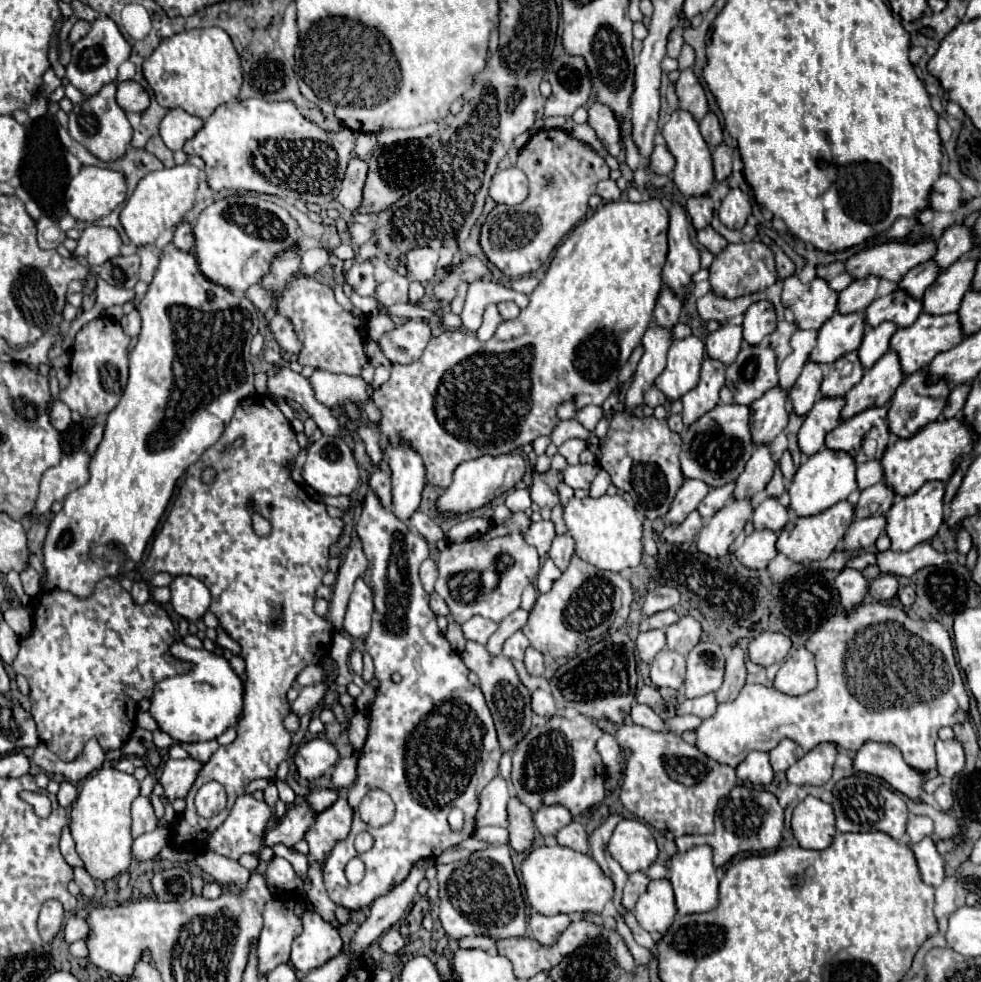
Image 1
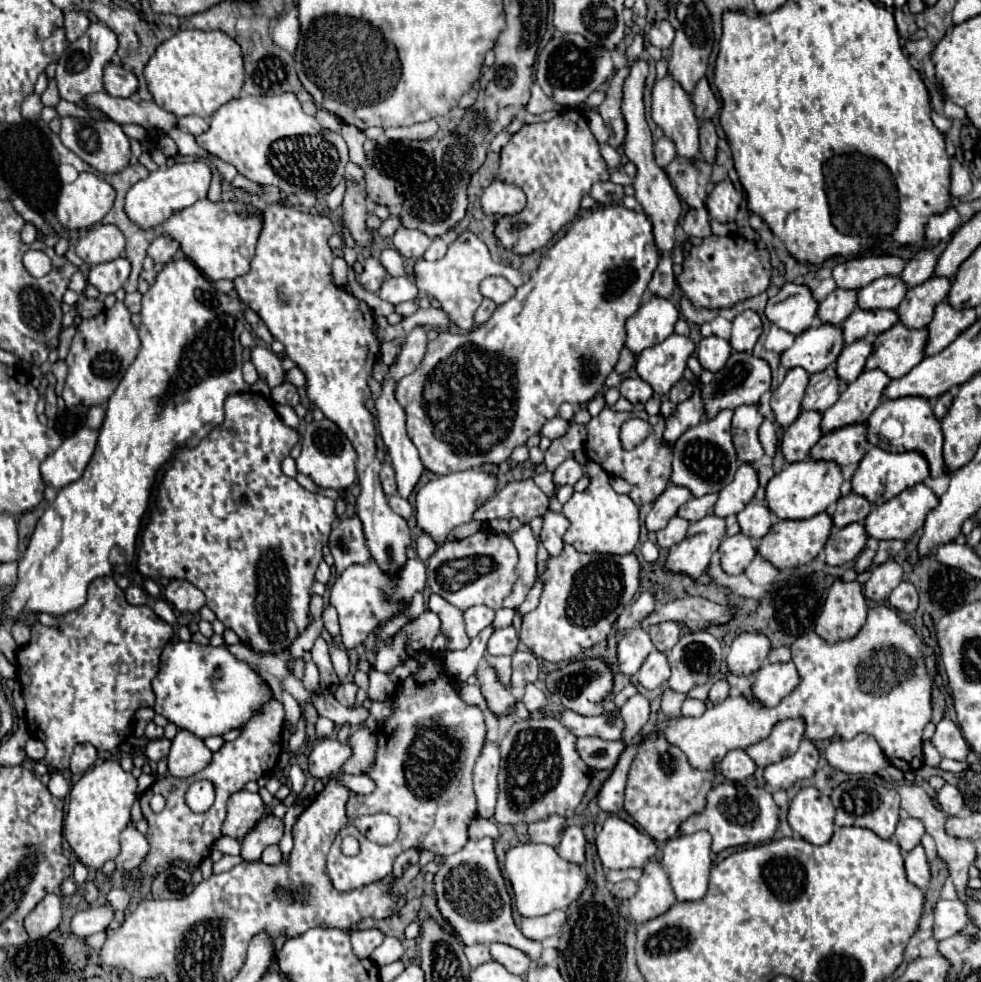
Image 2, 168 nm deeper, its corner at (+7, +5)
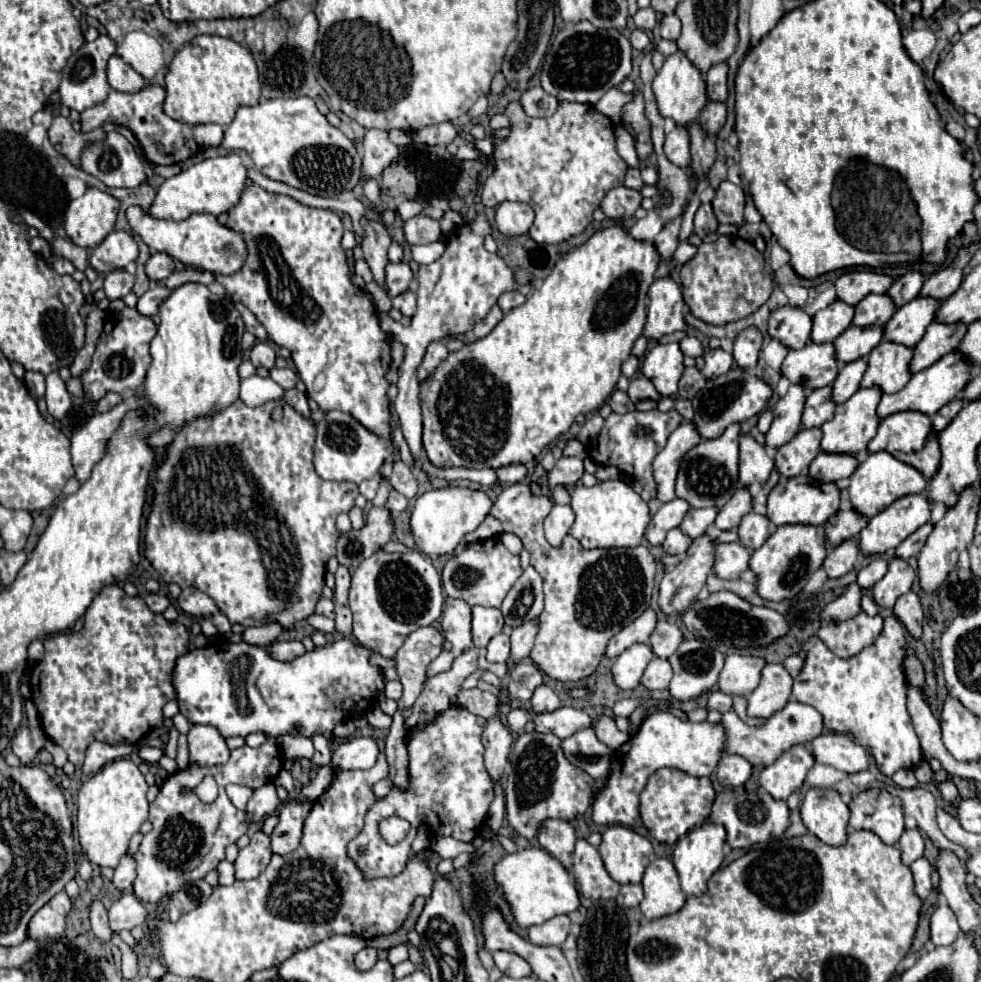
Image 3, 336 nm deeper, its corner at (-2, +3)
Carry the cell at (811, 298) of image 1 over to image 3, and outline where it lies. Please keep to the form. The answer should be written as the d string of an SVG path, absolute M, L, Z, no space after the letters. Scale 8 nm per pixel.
M781 307L769 317L769 335L781 341L787 349L805 347L811 335L811 317L803 309Z

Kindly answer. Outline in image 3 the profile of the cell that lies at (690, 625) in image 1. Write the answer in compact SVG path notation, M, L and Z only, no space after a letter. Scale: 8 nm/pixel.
M657 621L657 627L649 639L649 647L657 657L669 659L677 651L681 641L683 641L683 635L673 621Z

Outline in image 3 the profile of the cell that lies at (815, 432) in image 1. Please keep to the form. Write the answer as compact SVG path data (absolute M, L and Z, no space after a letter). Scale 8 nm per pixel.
M801 429L793 441L785 443L777 449L775 469L779 475L791 479L795 475L807 475L803 471L809 469L809 463L819 453L821 429Z

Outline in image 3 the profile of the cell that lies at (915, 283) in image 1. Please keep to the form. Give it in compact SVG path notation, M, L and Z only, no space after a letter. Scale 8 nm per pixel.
M867 295L859 305L855 305L853 325L869 327L869 325L885 325L895 313L895 305L889 295Z

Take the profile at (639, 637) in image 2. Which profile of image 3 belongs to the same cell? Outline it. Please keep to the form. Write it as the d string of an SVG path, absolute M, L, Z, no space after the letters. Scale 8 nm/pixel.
M637 643L625 649L611 665L611 675L615 685L619 689L635 689L651 659L653 659L653 651L647 643Z

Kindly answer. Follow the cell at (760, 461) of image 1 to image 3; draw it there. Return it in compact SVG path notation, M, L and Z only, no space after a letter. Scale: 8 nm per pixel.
M741 487L733 493L733 497L725 503L725 507L719 509L719 515L715 519L715 527L721 531L735 529L749 511L751 511L751 495L747 489Z

